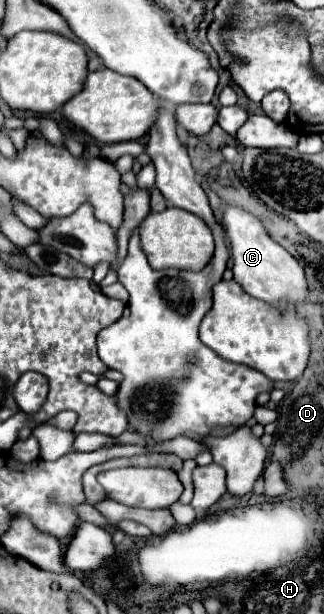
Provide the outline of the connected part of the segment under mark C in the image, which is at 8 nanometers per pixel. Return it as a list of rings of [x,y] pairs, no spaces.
[[[222,205],[222,221],[224,221],[224,231],[230,241],[230,253],[232,253],[232,271],[234,271],[234,281],[238,281],[246,293],[250,293],[256,299],[262,299],[270,305],[278,305],[278,301],[290,299],[296,305],[302,305],[308,285],[302,273],[302,267],[290,253],[280,247],[264,229],[262,221],[254,217],[252,213],[234,207],[234,205]]]

